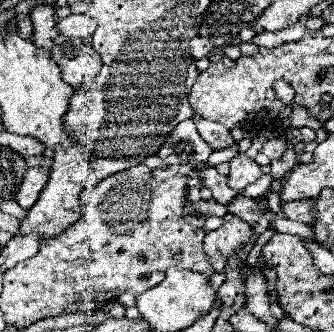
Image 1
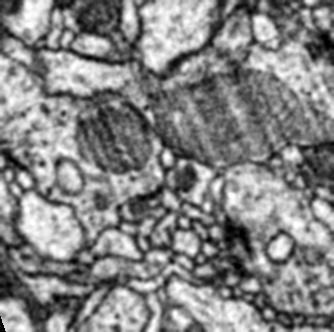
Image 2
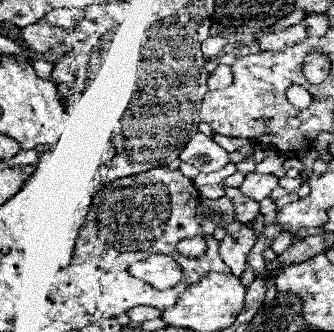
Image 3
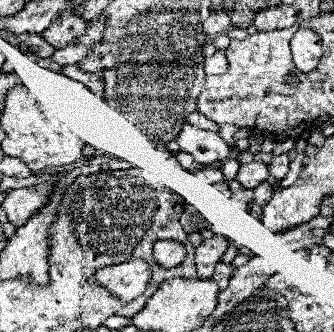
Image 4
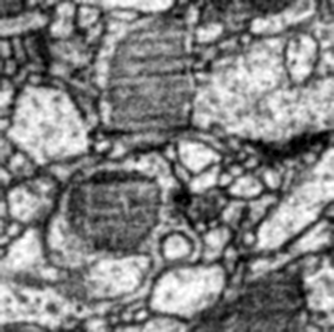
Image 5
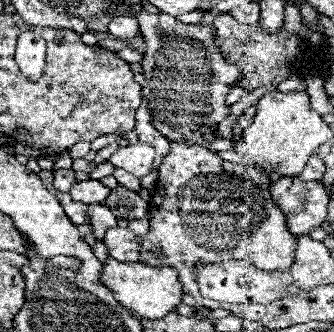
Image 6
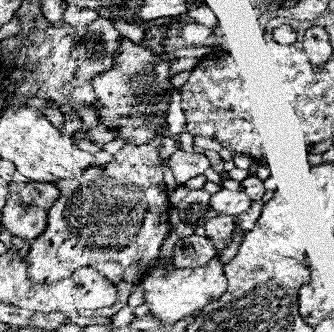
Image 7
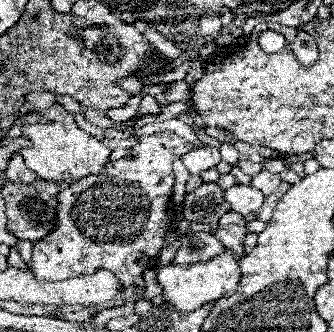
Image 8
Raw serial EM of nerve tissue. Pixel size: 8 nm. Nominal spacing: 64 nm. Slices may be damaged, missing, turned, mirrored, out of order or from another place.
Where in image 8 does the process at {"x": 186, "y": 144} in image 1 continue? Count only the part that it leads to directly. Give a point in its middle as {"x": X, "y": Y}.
{"x": 200, "y": 159}

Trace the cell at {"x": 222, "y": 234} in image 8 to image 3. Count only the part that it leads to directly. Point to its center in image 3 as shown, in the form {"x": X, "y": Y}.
{"x": 246, "y": 209}

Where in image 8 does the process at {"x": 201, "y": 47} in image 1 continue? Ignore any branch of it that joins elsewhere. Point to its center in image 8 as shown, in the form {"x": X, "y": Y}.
{"x": 210, "y": 26}

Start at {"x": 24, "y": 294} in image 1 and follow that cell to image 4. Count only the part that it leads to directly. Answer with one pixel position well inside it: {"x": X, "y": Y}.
{"x": 124, "y": 209}

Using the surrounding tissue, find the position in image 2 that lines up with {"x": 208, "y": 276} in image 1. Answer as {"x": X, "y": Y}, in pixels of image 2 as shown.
{"x": 80, "y": 245}

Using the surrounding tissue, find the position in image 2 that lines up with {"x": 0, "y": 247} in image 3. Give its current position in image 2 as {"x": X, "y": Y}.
{"x": 30, "y": 59}

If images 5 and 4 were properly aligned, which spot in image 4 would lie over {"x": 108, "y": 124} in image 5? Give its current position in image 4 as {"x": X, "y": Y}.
{"x": 119, "y": 106}

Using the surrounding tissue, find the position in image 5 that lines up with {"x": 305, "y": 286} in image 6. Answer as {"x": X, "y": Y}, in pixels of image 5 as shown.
{"x": 28, "y": 286}

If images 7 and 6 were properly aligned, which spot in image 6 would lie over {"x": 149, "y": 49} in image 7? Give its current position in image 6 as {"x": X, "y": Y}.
{"x": 172, "y": 43}

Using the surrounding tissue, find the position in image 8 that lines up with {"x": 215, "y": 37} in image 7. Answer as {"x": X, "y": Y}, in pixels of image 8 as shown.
{"x": 230, "y": 30}

